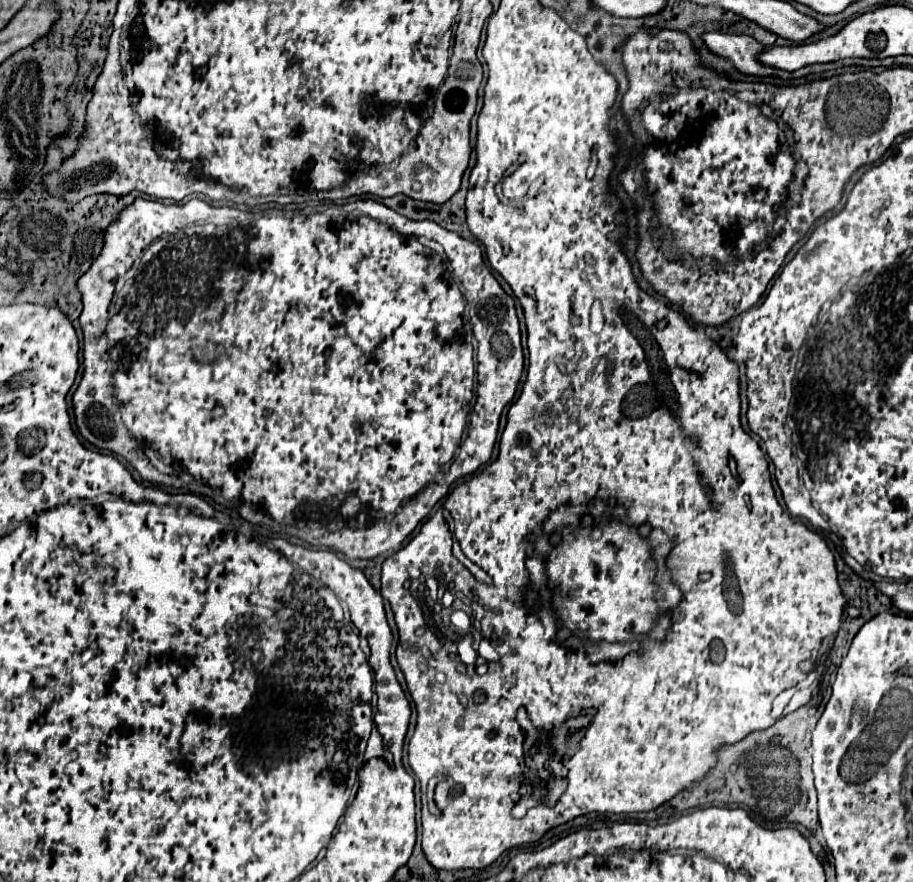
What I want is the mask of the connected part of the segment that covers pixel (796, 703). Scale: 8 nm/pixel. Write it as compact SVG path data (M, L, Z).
M800 689L800 691L790 699L790 703L786 705L784 713L792 713L792 711L796 711L796 709L802 707L802 705L808 701L808 697L810 697L810 689Z

